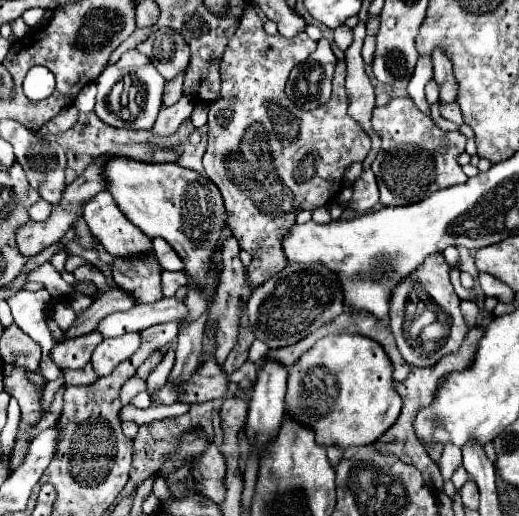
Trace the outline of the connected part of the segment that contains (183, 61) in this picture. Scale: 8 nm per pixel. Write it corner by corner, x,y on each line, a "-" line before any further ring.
156,29
136,49
150,59
166,81
172,81
178,73
186,71
190,63
188,45
178,33
172,33
172,29

